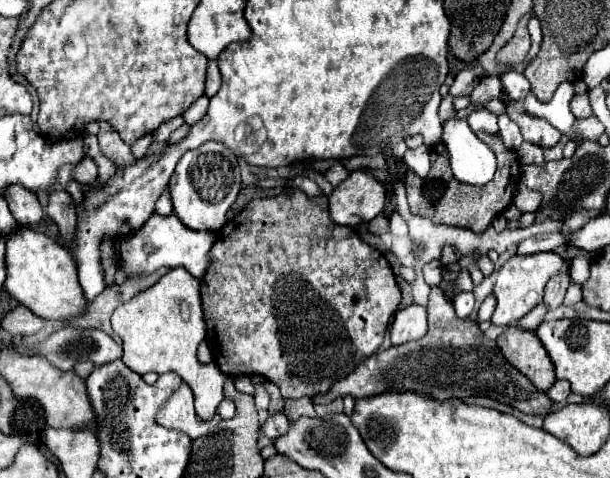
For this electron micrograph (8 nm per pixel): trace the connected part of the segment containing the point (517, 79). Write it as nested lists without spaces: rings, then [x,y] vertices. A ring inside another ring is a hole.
[[[506,71],[502,77],[502,85],[504,85],[504,91],[510,95],[510,99],[514,101],[524,101],[526,95],[530,93],[530,83],[526,81],[524,75],[516,73],[516,71]]]

